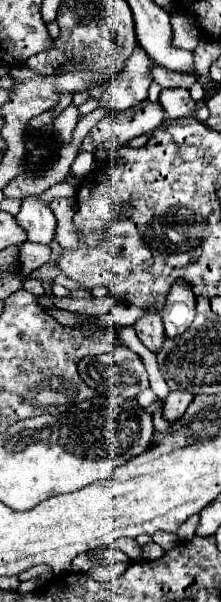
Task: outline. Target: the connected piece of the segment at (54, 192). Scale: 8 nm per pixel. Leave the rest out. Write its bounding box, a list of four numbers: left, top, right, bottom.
[38,181,77,205]

